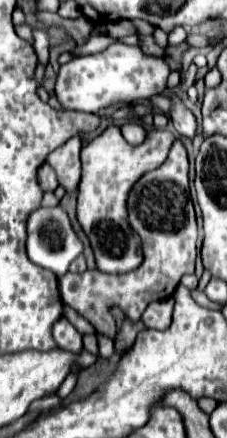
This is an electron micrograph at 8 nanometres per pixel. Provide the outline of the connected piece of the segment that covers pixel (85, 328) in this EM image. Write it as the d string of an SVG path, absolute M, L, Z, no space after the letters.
M64 305L64 311L66 311L66 317L76 325L80 333L94 333L94 327L92 323L88 323L88 319L84 319L82 315L76 315L76 311L72 311L68 305Z

